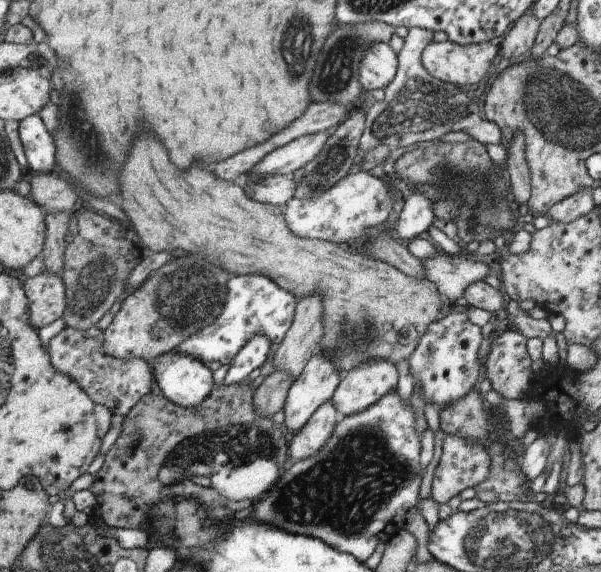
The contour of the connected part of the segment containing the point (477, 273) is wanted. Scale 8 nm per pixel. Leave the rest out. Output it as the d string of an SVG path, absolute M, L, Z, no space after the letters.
M437 250L431 258L421 260L421 268L425 280L435 282L439 294L449 298L449 302L463 298L463 292L469 284L483 282L483 278L491 274L485 264L473 262L467 254L449 256L443 250Z

